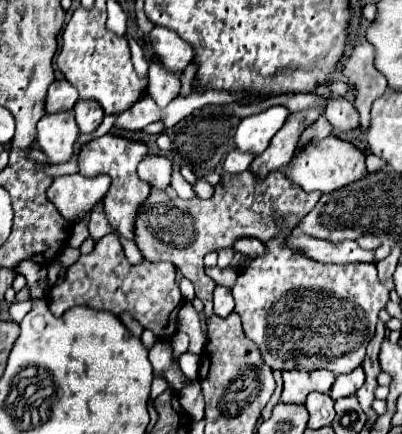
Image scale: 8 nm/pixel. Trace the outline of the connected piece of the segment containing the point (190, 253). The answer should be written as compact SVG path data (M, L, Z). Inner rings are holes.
M245 171L241 175L231 175L231 177L221 175L221 181L215 187L215 195L207 201L169 199L165 191L153 189L149 199L143 203L139 217L135 219L135 243L139 245L139 249L147 261L171 261L171 263L175 263L177 269L181 269L183 277L187 277L195 285L195 295L205 303L205 309L203 309L205 317L211 317L213 315L215 281L211 277L207 277L203 257L215 249L231 249L233 243L237 239L243 239L243 237L255 237L255 239L265 243L273 235L277 235L279 231L295 229L295 225L315 207L319 197L321 197L321 193L315 193L315 191L307 193L307 191L299 189L299 185L295 185L291 179L287 179L287 175L283 171L273 171L263 181L255 179L251 175L251 171Z

